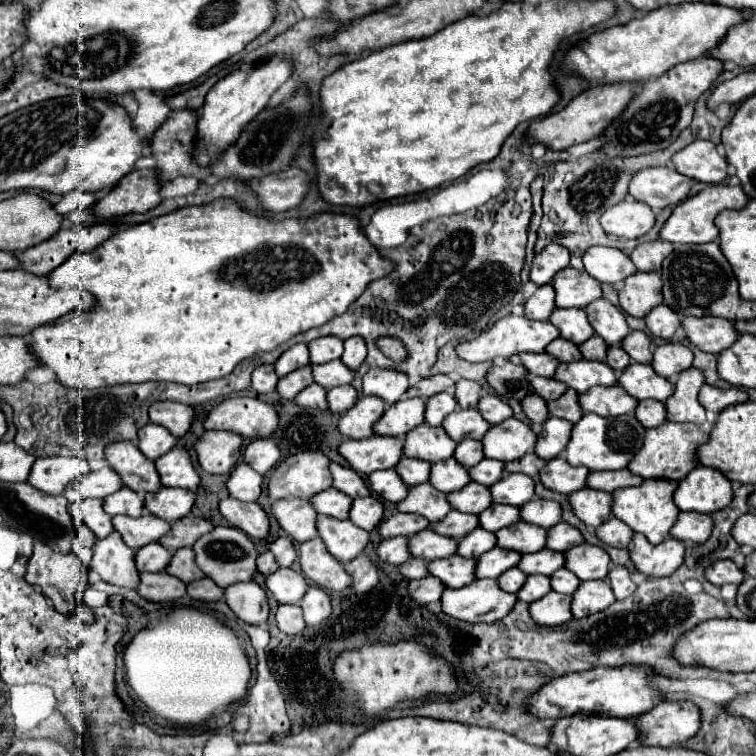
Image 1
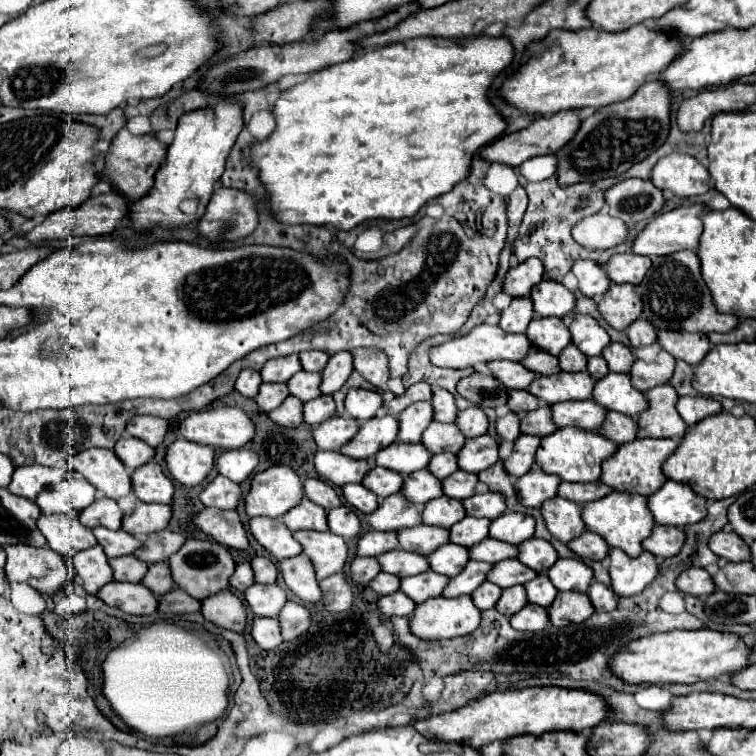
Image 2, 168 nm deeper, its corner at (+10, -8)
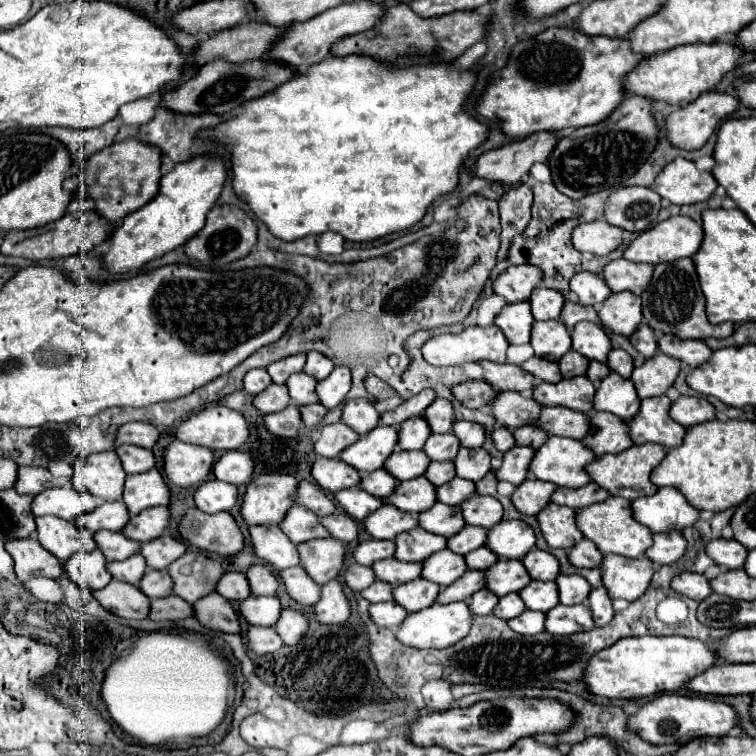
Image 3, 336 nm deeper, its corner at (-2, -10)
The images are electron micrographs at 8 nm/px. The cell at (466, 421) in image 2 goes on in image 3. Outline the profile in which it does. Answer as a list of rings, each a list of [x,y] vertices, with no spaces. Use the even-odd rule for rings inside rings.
[[[458,420],[452,428],[454,436],[458,438],[460,446],[466,448],[480,448],[484,442],[484,428],[476,422],[466,422],[466,420]]]

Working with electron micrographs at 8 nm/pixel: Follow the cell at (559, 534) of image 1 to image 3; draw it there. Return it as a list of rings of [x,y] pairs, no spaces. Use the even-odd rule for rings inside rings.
[[[532,548],[524,556],[522,564],[532,580],[556,580],[558,576],[558,560],[550,552]]]

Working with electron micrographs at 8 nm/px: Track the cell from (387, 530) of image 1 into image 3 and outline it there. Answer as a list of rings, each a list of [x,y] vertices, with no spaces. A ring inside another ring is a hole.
[[[364,540],[352,550],[352,556],[358,564],[372,566],[378,560],[390,558],[392,552],[394,552],[392,540]]]

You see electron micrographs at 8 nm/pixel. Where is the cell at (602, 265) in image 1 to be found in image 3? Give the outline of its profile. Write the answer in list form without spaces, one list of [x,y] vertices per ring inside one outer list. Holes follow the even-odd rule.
[[[580,272],[570,280],[570,290],[576,294],[580,306],[594,306],[604,302],[612,292],[608,292],[608,286],[602,278],[598,278],[592,272]]]

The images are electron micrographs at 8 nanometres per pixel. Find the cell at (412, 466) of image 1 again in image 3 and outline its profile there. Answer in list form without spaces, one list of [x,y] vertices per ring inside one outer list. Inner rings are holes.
[[[382,468],[376,470],[376,472],[370,472],[366,476],[362,476],[360,480],[360,488],[376,498],[384,498],[388,496],[388,492],[392,492],[392,488],[396,486],[398,482],[392,480],[392,476],[388,476],[388,472],[384,472]]]

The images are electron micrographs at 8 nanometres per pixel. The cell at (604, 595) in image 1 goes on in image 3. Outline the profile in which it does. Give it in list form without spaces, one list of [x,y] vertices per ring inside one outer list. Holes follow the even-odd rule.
[[[558,604],[546,614],[546,622],[544,622],[544,630],[556,636],[568,636],[576,632],[586,632],[592,628],[594,628],[592,612],[588,612],[588,606],[584,604],[578,604],[578,606]]]

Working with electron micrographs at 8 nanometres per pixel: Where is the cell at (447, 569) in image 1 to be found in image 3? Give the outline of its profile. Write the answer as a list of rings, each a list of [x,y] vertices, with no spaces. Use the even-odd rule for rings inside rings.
[[[420,578],[412,580],[412,582],[406,582],[406,584],[400,584],[392,590],[394,602],[400,604],[410,614],[432,606],[438,592],[440,592],[440,586],[428,584],[426,580],[420,580]]]

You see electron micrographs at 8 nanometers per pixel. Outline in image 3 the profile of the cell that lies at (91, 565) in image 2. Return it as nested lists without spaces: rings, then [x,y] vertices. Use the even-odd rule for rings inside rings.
[[[100,550],[76,552],[64,562],[64,572],[79,588],[88,587],[90,590],[100,590],[112,580]]]

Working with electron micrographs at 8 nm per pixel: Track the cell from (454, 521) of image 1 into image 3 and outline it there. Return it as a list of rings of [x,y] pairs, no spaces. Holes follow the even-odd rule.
[[[412,528],[394,538],[396,544],[394,558],[404,562],[420,562],[424,560],[424,556],[444,550],[444,542],[446,542],[444,536],[434,536],[432,532],[424,532],[422,528]]]

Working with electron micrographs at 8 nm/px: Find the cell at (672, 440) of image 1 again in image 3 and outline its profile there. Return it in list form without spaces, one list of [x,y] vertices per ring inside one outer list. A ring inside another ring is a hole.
[[[658,444],[630,446],[628,450],[624,450],[620,454],[604,454],[600,458],[592,460],[592,464],[588,464],[586,472],[588,472],[590,480],[596,482],[600,488],[608,490],[610,496],[620,496],[620,498],[626,498],[626,500],[636,500],[640,496],[652,496],[658,490],[650,482],[650,472],[654,470],[654,466],[660,464],[664,454],[666,454],[666,450],[660,448]]]

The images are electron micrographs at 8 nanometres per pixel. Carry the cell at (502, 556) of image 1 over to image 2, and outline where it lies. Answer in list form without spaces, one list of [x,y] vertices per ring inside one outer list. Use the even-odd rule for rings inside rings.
[[[470,560],[468,566],[456,578],[450,580],[448,588],[444,588],[444,596],[446,598],[458,598],[464,594],[472,594],[486,580],[486,574],[490,570],[492,570],[492,564]]]

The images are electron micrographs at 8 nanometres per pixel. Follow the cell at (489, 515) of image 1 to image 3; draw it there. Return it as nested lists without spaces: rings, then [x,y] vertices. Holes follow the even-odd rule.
[[[464,526],[456,536],[448,538],[448,544],[446,548],[464,556],[480,546],[484,546],[484,540],[486,540],[486,532],[484,528],[472,528],[472,526]]]

